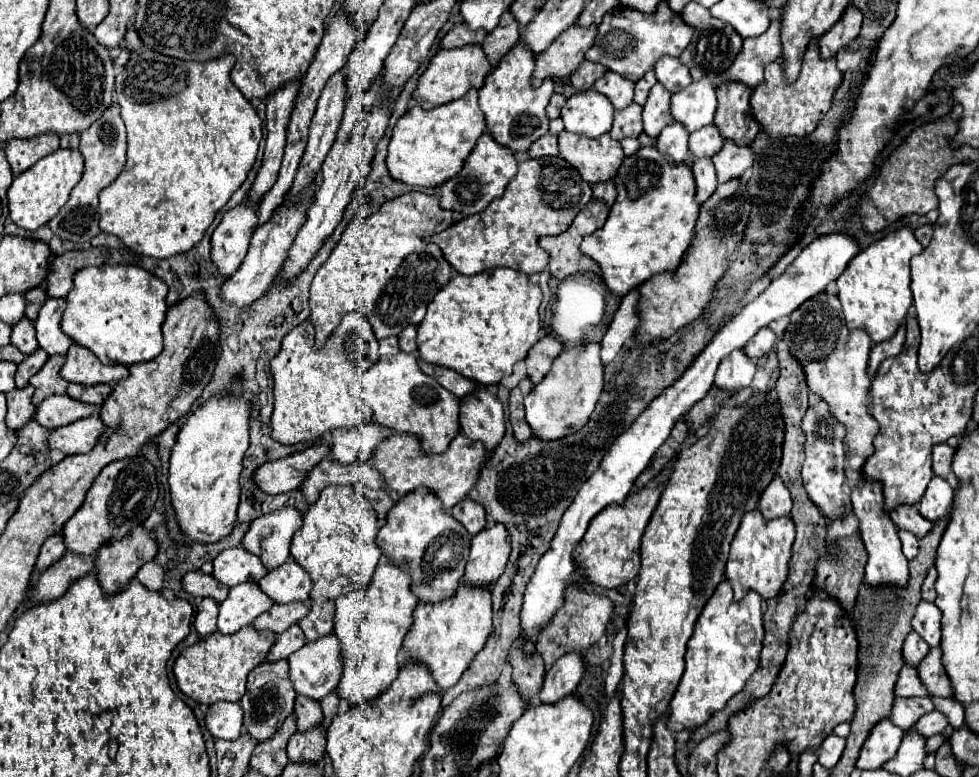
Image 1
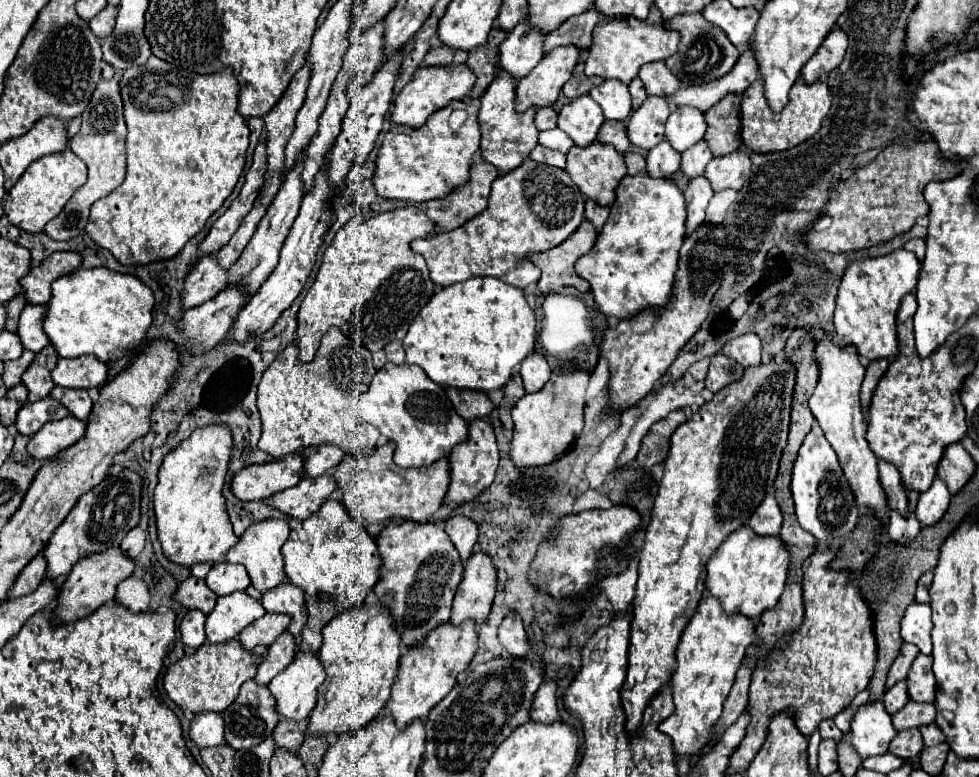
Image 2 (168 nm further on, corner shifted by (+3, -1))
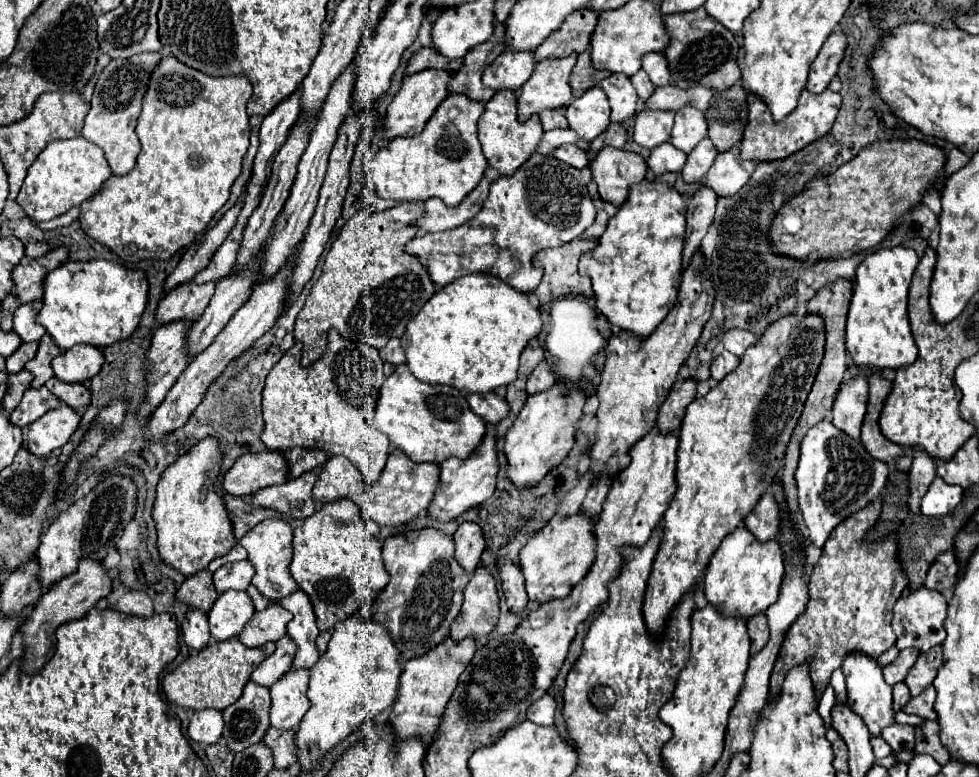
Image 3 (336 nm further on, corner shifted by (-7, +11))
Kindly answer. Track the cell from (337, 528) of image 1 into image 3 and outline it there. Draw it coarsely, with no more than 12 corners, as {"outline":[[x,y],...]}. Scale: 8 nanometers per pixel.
{"outline":[[336,500],[294,530],[290,574],[324,654],[334,626],[388,576],[358,506]]}

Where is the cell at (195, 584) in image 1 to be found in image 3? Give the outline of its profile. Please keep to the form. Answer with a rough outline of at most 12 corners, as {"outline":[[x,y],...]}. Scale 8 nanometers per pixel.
{"outline":[[208,570],[186,578],[176,600],[204,612],[218,592]]}

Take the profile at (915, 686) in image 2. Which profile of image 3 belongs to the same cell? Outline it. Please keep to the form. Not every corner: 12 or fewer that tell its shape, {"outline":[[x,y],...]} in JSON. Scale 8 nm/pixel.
{"outline":[[942,646],[920,654],[910,668],[910,694],[930,686],[942,666]]}

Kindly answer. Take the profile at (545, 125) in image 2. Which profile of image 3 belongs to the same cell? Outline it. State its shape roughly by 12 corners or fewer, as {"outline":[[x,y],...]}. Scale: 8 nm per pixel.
{"outline":[[544,110],[540,124],[544,132],[568,128],[560,110]]}

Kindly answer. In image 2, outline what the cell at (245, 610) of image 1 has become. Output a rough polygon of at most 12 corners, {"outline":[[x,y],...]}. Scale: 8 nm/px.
{"outline":[[246,592],[220,596],[208,642],[232,640],[266,614]]}

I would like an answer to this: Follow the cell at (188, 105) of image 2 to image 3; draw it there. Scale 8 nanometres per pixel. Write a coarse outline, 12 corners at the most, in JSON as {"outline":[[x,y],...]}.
{"outline":[[150,76],[132,172],[80,204],[124,262],[170,260],[226,204],[244,76]]}

